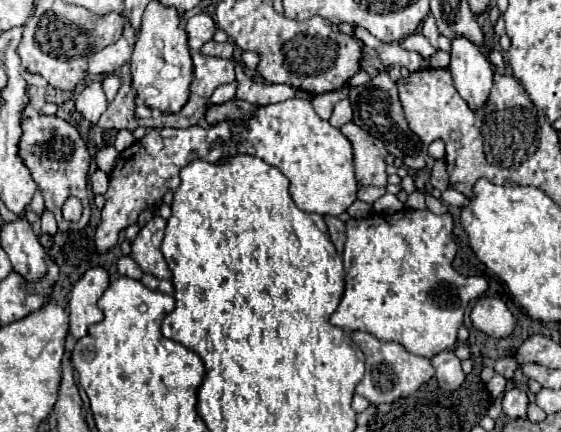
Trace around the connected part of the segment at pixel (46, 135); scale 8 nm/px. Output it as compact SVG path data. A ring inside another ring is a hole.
M37 114L33 118L21 120L21 140L19 140L19 158L29 168L33 182L41 190L45 198L45 208L55 214L59 230L63 232L77 232L83 230L89 222L89 196L87 196L87 180L89 180L89 166L91 166L91 152L77 132L75 126L61 120L59 116ZM69 196L75 196L83 204L83 216L77 224L69 224L61 216L61 208Z

